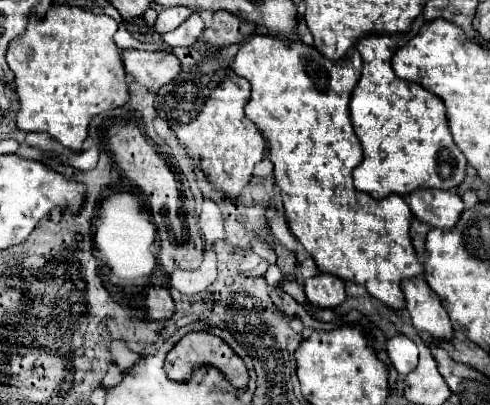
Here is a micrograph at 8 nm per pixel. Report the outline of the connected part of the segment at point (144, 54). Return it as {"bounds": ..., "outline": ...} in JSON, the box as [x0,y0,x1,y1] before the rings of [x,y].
{"bounds":[122,49,180,89],"outline":[[[122,49],[122,65],[126,73],[148,89],[160,89],[180,73],[180,63],[170,51]]]}

